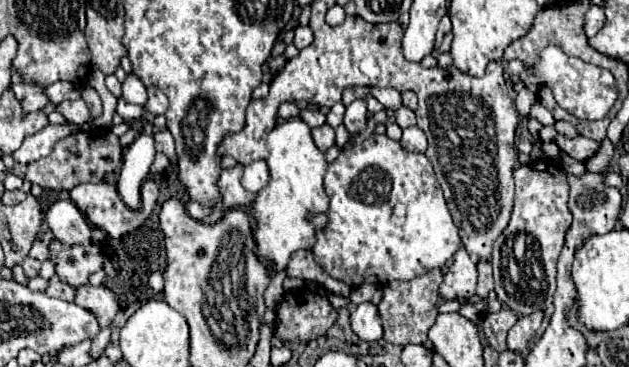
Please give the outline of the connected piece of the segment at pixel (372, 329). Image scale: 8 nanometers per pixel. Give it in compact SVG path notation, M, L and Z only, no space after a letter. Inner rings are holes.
M359 304L351 312L351 330L365 342L375 342L381 340L383 328L381 328L381 318L377 312L375 304Z

